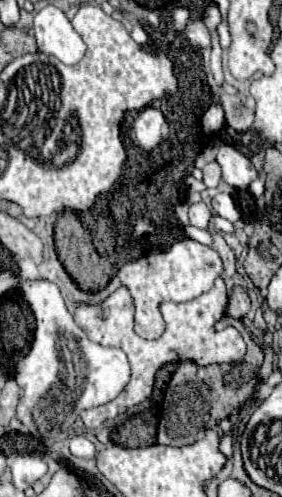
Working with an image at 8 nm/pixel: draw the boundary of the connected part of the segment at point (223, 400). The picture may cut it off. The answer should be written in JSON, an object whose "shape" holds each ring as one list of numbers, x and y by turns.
{"shape":[[224,317,222,321,216,323,216,331,224,329,228,325,236,327,248,345,244,361,230,363,230,365,208,365,206,369,202,369,190,361,180,363,176,373,172,375,168,387,166,387,166,393,164,393,162,419,158,425,158,443,160,445,182,447,182,445,190,445,190,443,198,441,200,437,204,437,204,433,208,429,216,427,220,419,226,419,234,409,238,409,240,403,252,393,262,359,264,359,262,347,258,347,252,341,250,331,242,325,240,319]]}

